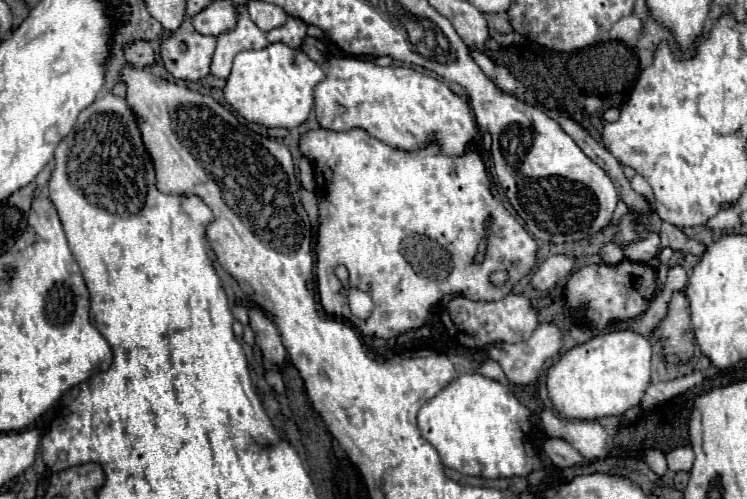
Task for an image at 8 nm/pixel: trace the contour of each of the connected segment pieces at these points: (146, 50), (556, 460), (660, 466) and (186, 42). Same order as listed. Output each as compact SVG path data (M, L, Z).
M135 40L131 44L127 44L123 48L123 54L125 54L125 60L137 68L145 68L149 64L155 62L155 56L153 56L153 50L149 46L149 42L145 40Z
M545 440L543 448L545 448L547 456L551 458L551 462L557 468L571 468L571 466L585 466L585 464L589 464L589 460L585 456L581 456L575 448L571 448L571 444L567 444L565 440L559 440L559 442Z
M647 450L645 452L645 464L659 476L663 478L667 472L667 462L665 462L665 454L661 450Z
M185 18L183 24L161 40L161 64L177 80L197 82L209 74L215 36L199 34Z

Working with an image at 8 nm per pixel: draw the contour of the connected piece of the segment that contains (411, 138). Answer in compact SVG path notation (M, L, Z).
M333 56L321 62L325 72L325 80L315 86L315 116L321 128L327 130L349 130L349 128L363 128L373 138L403 150L419 148L427 142L437 142L443 154L461 156L465 152L467 142L473 140L477 134L475 118L465 98L453 94L445 82L435 76L427 76L427 72L419 72L411 66L377 66L373 60L361 60L353 56Z

